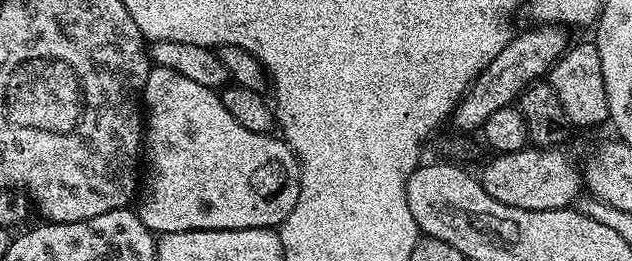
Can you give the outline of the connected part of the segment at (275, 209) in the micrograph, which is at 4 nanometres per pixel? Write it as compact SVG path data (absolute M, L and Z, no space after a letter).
M154 64L149 70L147 83L143 90L143 180L140 182L139 196L135 201L135 212L138 219L141 220L155 235L174 233L175 231L195 231L196 229L271 229L280 226L281 222L287 219L291 207L295 207L295 199L299 199L299 191L301 190L301 164L297 162L297 157L293 153L293 150L285 144L284 140L269 140L273 139L263 139L262 134L256 133L255 131L247 131L247 127L241 126L241 124L231 116L231 111L227 111L227 107L223 107L220 96L218 96L214 90L211 90L200 83L195 83L192 79L187 79L186 76L181 75L177 71L169 70L167 67Z

